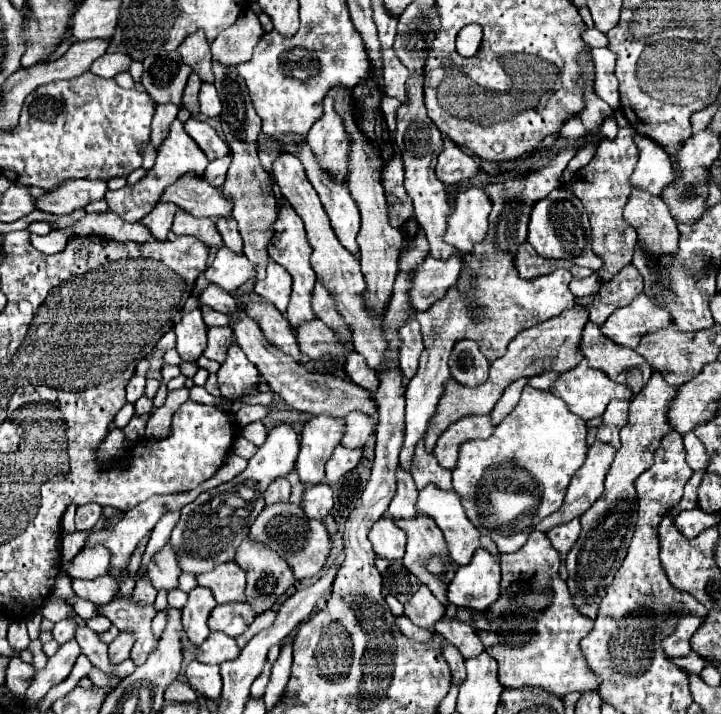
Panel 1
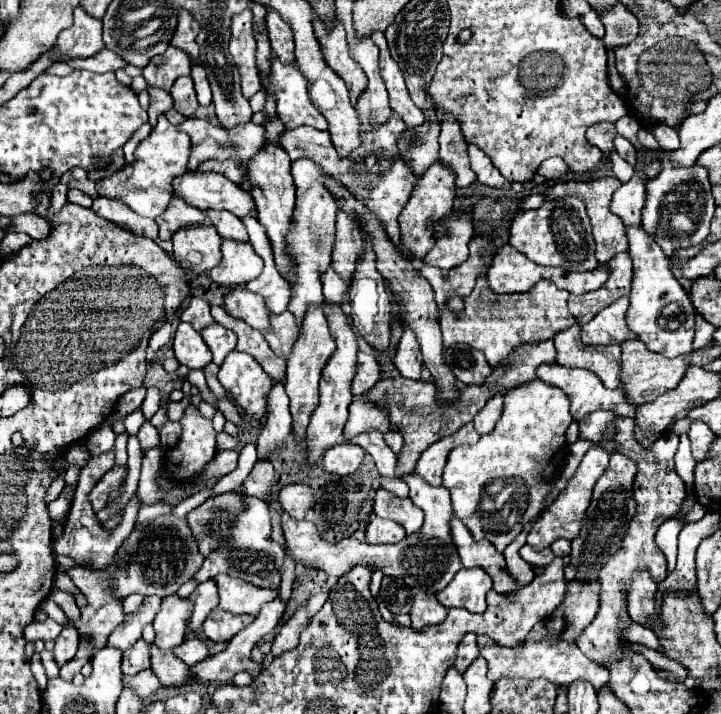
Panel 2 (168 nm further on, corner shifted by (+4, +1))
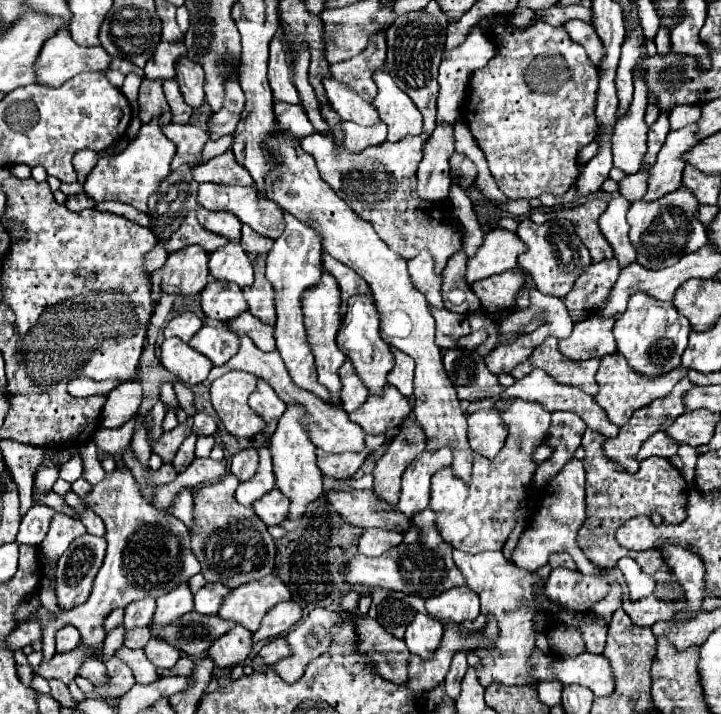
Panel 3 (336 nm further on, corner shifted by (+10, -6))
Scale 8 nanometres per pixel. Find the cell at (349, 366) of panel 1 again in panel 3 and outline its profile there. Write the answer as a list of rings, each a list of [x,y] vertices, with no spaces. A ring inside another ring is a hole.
[[[346,361],[346,365],[342,365],[340,377],[342,377],[342,409],[346,413],[352,413],[368,399],[368,387],[360,381],[360,377],[354,371],[354,367],[350,365],[350,361]]]

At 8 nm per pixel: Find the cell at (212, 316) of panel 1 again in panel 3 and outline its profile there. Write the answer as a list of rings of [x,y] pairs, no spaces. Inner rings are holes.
[[[186,311],[168,321],[168,325],[164,329],[164,337],[180,337],[182,341],[190,341],[200,327],[202,327],[202,319],[198,319],[198,315],[190,313],[190,311]]]

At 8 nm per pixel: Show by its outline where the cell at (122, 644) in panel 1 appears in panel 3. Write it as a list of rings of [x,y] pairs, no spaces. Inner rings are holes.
[[[144,597],[142,601],[134,601],[130,603],[124,611],[124,631],[132,631],[136,627],[148,627],[152,623],[152,615],[154,615],[154,607],[156,601],[152,597]]]

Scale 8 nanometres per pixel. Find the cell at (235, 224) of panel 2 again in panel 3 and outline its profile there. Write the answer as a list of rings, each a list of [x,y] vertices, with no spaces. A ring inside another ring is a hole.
[[[198,207],[196,215],[198,215],[200,225],[204,225],[204,229],[226,237],[232,243],[240,241],[242,223],[234,215],[230,215],[230,213],[210,213],[208,209],[202,209],[202,207]]]

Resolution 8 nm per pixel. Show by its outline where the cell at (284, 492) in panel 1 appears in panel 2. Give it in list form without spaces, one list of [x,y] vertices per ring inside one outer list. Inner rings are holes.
[[[256,460],[256,466],[252,468],[252,472],[248,474],[248,478],[244,480],[242,484],[242,490],[250,496],[256,496],[256,498],[266,498],[266,492],[274,486],[274,480],[276,480],[276,474],[274,474],[274,468],[270,462],[260,462]]]

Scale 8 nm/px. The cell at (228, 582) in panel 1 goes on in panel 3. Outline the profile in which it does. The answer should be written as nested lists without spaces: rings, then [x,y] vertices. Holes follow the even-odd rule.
[[[270,575],[266,577],[266,581],[250,581],[250,585],[232,589],[224,597],[218,617],[236,621],[254,633],[262,621],[262,613],[266,613],[266,609],[270,609],[272,605],[288,599],[290,591],[286,589],[286,585],[280,581],[280,577]]]

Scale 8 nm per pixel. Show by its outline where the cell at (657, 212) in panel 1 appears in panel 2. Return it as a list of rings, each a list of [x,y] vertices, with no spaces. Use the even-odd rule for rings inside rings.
[[[642,226],[626,228],[626,236],[630,242],[630,256],[634,266],[632,292],[630,292],[630,308],[626,314],[628,328],[642,340],[648,350],[660,352],[666,358],[674,358],[680,354],[692,352],[694,340],[694,316],[696,310],[688,298],[688,292],[676,282],[670,270],[670,258],[658,248],[658,244],[642,230]]]

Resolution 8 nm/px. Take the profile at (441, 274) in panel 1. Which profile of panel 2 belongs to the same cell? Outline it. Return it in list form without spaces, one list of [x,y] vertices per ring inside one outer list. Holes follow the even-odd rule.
[[[472,238],[468,260],[462,262],[460,266],[452,268],[448,272],[448,278],[444,278],[442,272],[434,266],[426,264],[420,268],[420,274],[430,282],[430,286],[434,288],[434,292],[442,304],[450,296],[464,298],[474,290],[476,278],[480,278],[480,274],[484,274],[484,270],[490,268],[490,262],[494,258],[494,254],[488,254],[488,258],[484,260],[484,254],[480,254],[480,250],[486,250],[486,248],[488,248],[488,242],[484,242],[484,238]]]

